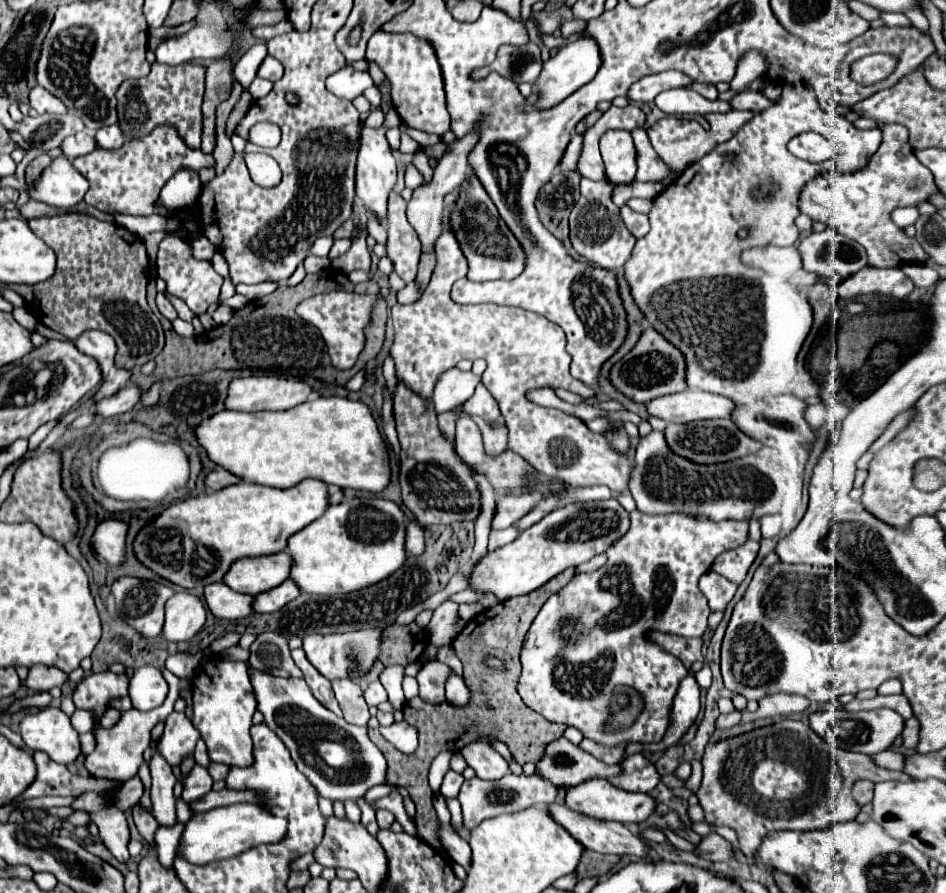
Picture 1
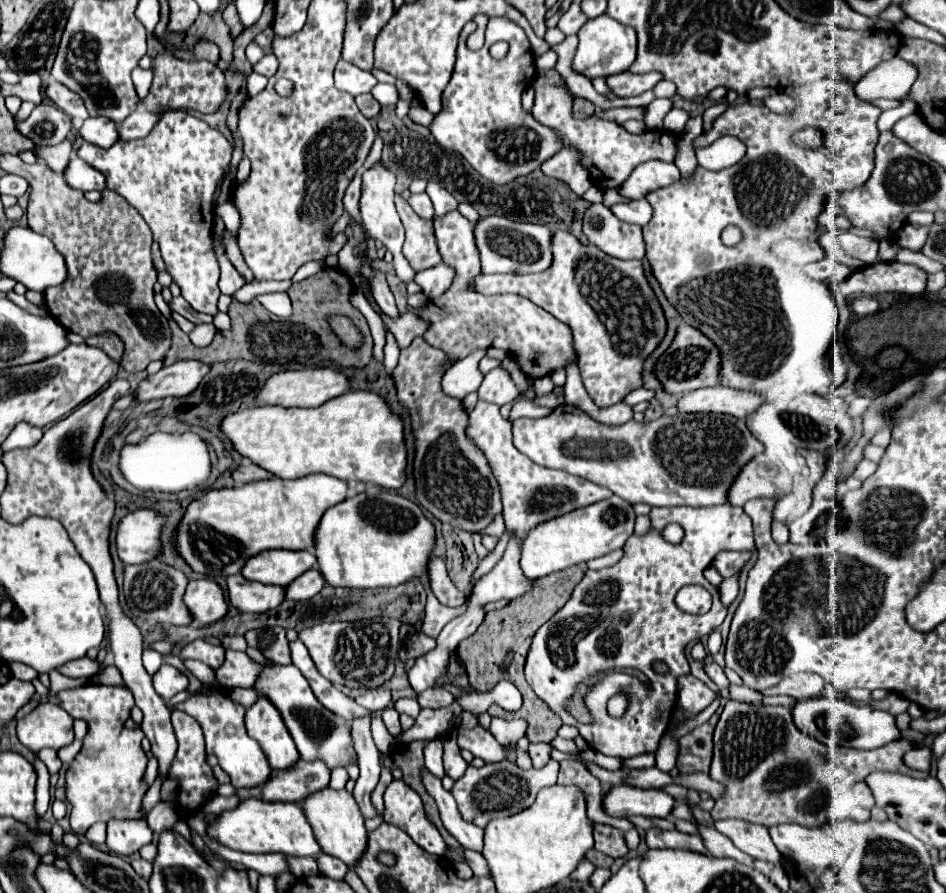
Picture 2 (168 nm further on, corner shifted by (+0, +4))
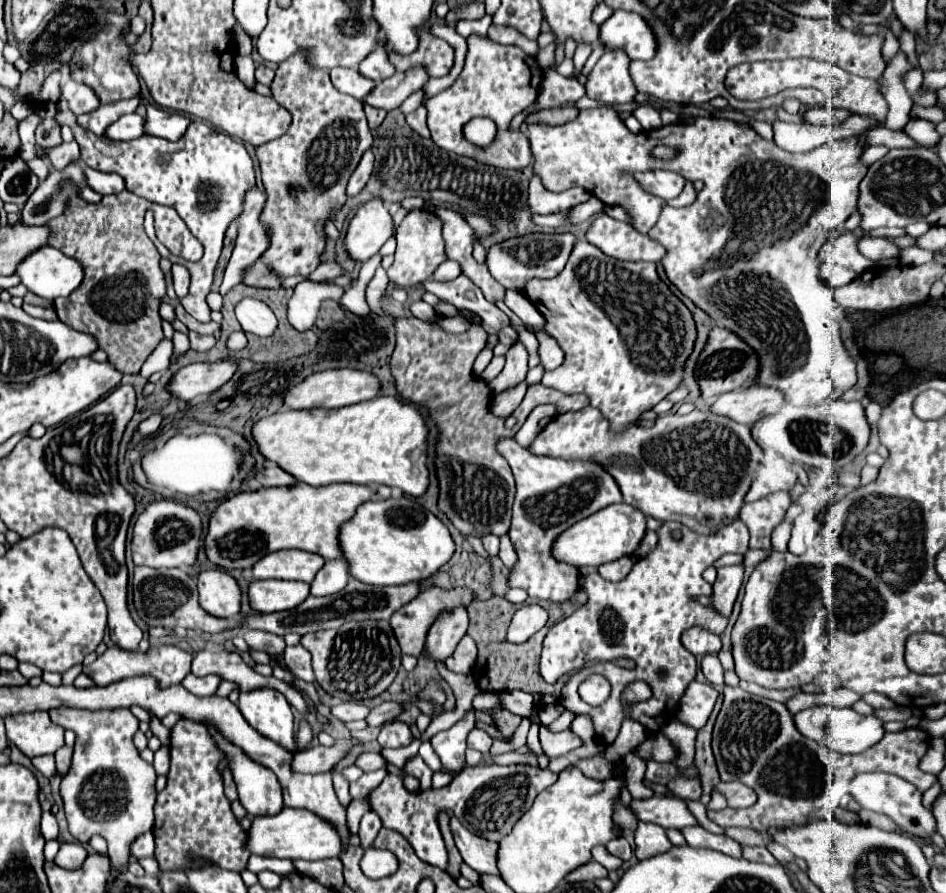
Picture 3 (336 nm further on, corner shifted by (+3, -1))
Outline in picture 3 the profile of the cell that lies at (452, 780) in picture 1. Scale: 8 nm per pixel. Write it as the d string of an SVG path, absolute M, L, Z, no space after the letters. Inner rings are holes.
M471 711L465 719L455 723L451 729L431 737L431 745L447 771L459 773L465 767L465 749L467 749L465 737L473 729L473 725L475 725L475 715Z

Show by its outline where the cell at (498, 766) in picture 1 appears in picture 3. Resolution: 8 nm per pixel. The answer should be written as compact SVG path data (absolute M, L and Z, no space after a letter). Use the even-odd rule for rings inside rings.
M473 727L473 729L469 731L469 735L467 735L467 747L469 747L469 749L477 749L477 751L481 751L483 755L487 755L489 749L491 749L491 745L493 745L493 739L489 737L487 731L477 729L477 727Z

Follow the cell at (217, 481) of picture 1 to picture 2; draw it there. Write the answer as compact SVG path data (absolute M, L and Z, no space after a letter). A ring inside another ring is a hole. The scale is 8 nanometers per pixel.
M244 460L236 470L234 470L234 482L236 484L244 484L244 482L256 482L256 480L266 480L266 478L274 478L272 472L266 472L264 468L260 468L258 464L254 464L252 460Z

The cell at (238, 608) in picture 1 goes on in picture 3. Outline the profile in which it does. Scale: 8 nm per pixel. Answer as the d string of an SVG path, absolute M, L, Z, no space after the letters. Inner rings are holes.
M279 579L251 581L247 587L247 597L251 609L255 609L257 613L287 611L309 597L309 585L301 585L299 581L279 581Z

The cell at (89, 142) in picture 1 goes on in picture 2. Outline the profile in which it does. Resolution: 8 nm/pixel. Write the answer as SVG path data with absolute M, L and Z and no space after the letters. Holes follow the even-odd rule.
M88 118L80 134L86 142L92 142L100 148L110 148L118 142L118 124L114 120L102 120L102 118Z

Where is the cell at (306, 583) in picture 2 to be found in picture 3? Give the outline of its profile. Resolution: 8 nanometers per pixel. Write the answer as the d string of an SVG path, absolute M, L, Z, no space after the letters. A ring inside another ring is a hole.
M341 559L327 561L319 569L315 579L311 581L311 595L323 597L323 595L337 593L339 589L343 589L347 585L347 581L349 581L349 577L347 577L347 563L343 563Z

